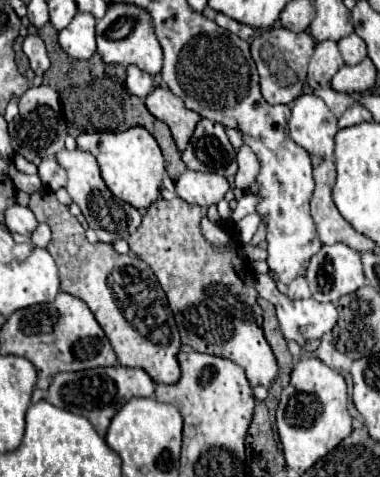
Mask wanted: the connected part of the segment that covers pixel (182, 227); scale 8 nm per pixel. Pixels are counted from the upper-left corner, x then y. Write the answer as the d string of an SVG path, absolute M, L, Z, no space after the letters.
M159 198L145 214L139 230L129 236L129 246L131 250L151 266L153 274L157 276L161 288L167 294L169 306L175 314L177 328L181 332L181 342L191 346L197 352L213 354L227 358L241 366L247 372L249 384L251 386L265 386L269 388L271 382L277 378L277 360L275 354L265 340L263 334L263 310L257 304L257 292L255 292L255 276L253 270L247 266L247 262L241 256L241 244L233 236L233 242L227 250L217 252L199 232L199 222L205 216L205 210L201 206L193 206L189 202L183 202L181 198L173 200L163 200Z

